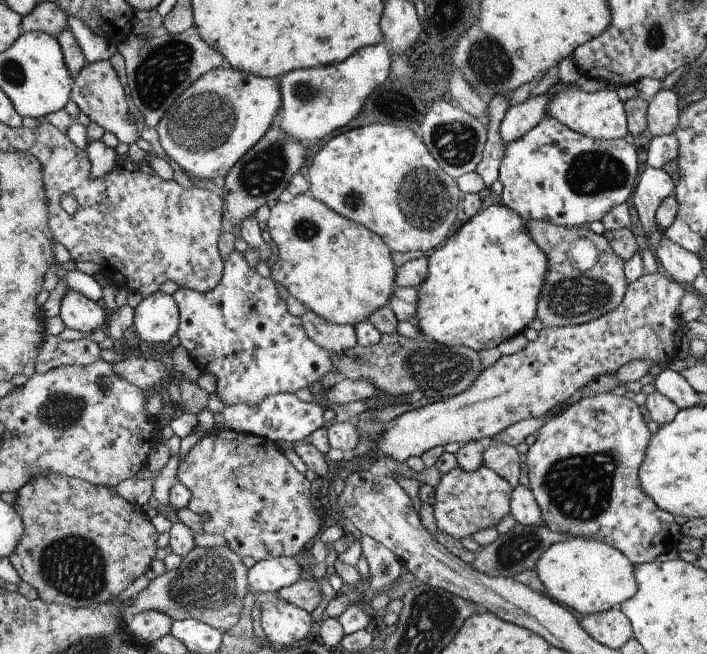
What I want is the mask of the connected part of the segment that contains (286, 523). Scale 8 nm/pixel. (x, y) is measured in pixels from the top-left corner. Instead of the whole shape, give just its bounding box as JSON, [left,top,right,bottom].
[177,429,320,561]

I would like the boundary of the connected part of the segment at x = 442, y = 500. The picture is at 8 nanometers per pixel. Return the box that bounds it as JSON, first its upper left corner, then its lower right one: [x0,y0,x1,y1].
[434,466,513,540]

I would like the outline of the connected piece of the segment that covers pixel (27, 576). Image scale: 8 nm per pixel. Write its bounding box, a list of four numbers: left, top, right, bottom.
[9,474,159,608]

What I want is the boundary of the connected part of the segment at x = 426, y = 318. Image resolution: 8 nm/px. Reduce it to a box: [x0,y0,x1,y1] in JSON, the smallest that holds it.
[415,203,548,353]

